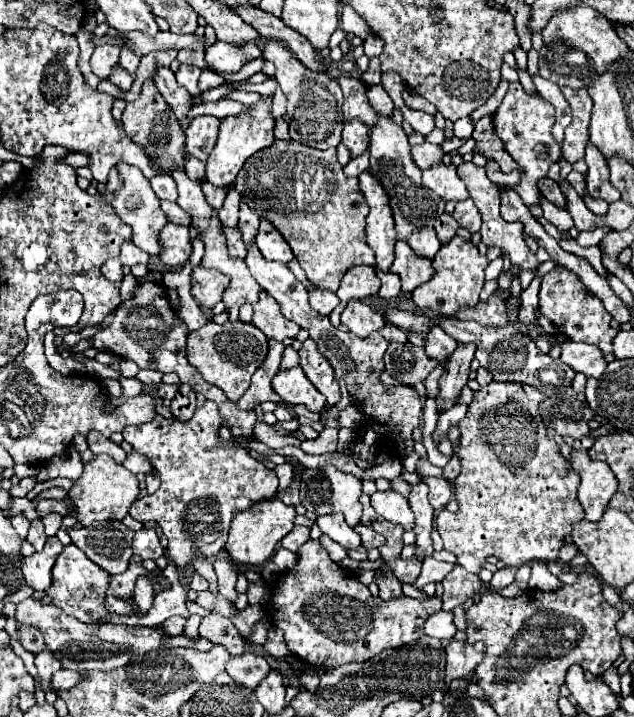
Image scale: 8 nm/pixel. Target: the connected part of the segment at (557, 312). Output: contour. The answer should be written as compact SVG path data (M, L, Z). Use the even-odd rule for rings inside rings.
M555 266L551 272L547 272L541 280L539 306L541 306L541 314L553 322L553 326L557 328L559 334L563 334L565 338L569 338L573 342L585 342L585 344L597 346L603 352L605 362L615 360L611 342L613 342L617 330L613 330L609 326L611 314L605 310L603 302L583 286L583 282L579 280L577 274L569 272L567 268L561 268L561 266Z

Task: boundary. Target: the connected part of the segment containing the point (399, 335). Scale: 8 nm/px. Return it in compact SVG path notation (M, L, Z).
M385 324L383 330L379 330L379 332L381 332L383 338L389 340L389 342L405 342L405 340L407 340L407 334L401 332L397 326L391 326L391 324Z

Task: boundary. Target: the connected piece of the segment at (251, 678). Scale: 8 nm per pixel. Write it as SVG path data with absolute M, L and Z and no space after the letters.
M243 652L241 656L231 658L231 662L227 662L227 674L243 684L249 690L255 690L259 686L259 682L269 674L269 662L263 656L257 656L255 652Z

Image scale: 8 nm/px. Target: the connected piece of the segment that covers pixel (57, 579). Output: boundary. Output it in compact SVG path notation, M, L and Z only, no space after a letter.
M69 544L63 552L55 558L53 566L53 584L47 588L47 596L53 598L53 604L61 608L65 614L75 618L101 618L109 614L105 608L105 590L109 586L109 574L93 564L77 546Z

